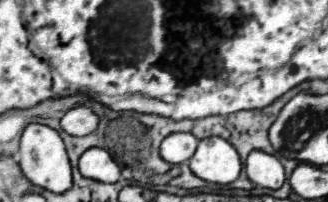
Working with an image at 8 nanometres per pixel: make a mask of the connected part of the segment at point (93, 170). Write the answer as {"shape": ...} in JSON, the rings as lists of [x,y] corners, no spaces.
{"shape":[[[89,148],[79,158],[79,172],[91,180],[117,182],[121,178],[119,166],[105,148]]]}

